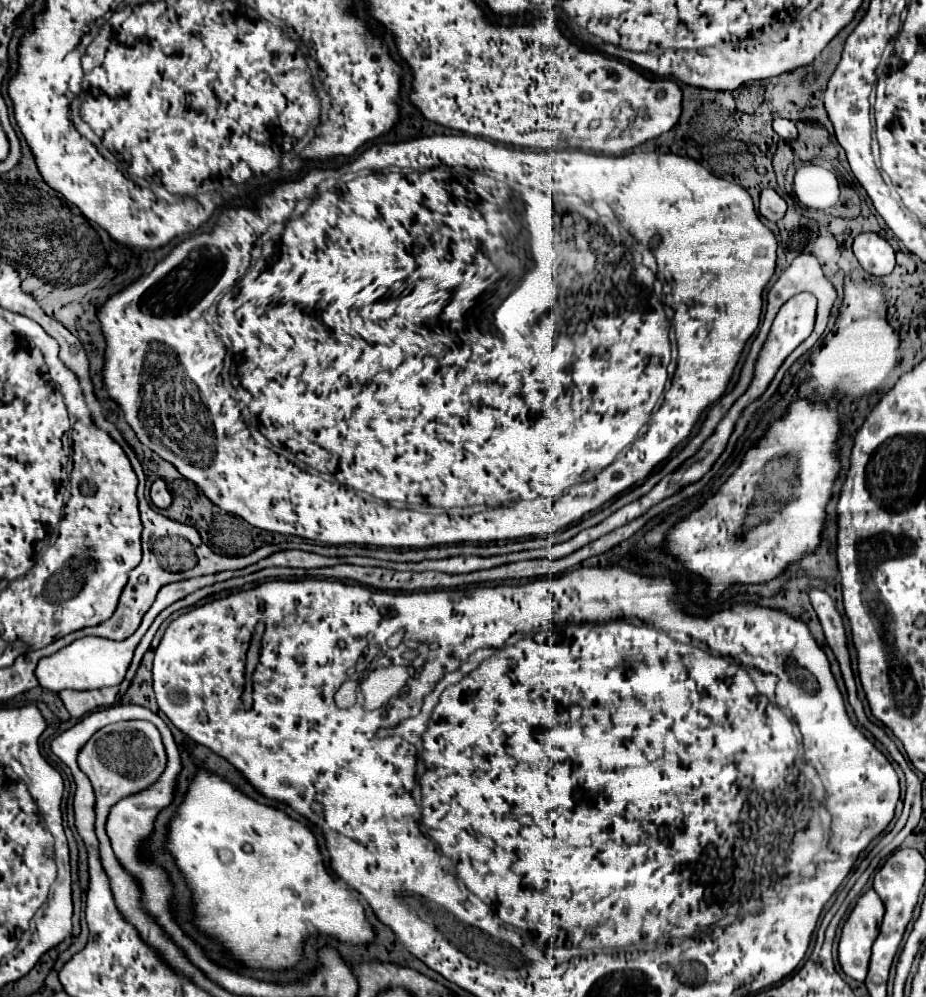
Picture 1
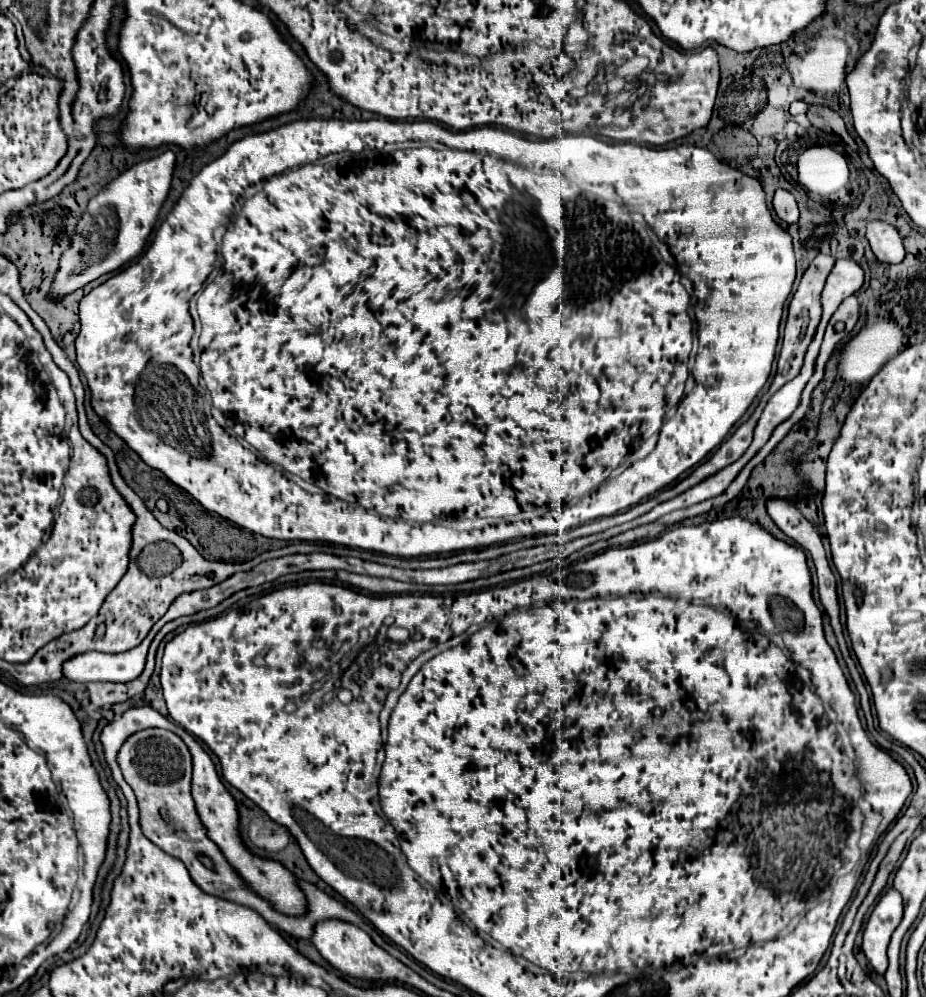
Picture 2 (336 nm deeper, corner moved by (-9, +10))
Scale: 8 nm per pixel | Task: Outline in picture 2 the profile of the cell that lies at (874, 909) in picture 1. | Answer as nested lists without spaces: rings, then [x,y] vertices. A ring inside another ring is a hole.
[[[888,889],[880,897],[878,905],[874,907],[874,911],[866,923],[862,949],[868,957],[868,961],[872,963],[872,967],[876,969],[876,973],[880,973],[880,975],[884,975],[884,971],[888,967],[886,949],[888,949],[894,929],[902,921],[902,911],[904,911],[902,895],[896,889]]]

